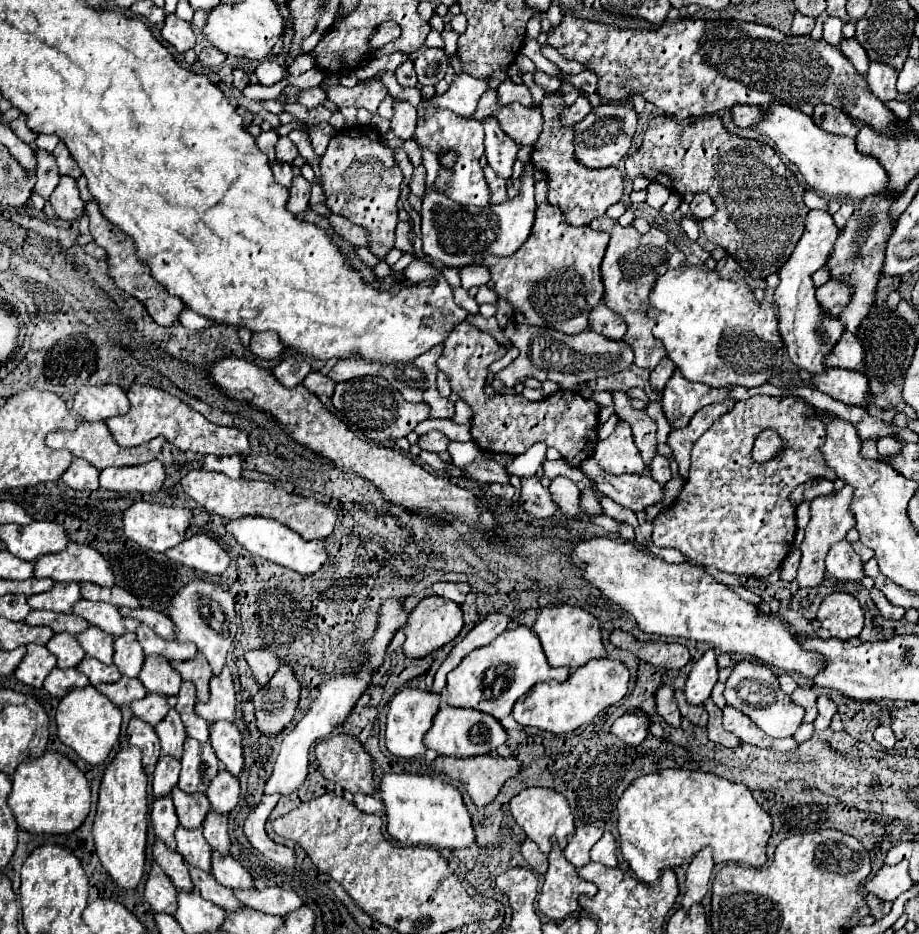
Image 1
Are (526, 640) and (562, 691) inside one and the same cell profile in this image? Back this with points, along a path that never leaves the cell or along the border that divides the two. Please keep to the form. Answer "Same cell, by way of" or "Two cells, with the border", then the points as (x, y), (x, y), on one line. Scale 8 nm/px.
Two cells, with the border (511, 714), (518, 698), (526, 695), (532, 689), (532, 686), (538, 685), (540, 682), (565, 682), (571, 673)

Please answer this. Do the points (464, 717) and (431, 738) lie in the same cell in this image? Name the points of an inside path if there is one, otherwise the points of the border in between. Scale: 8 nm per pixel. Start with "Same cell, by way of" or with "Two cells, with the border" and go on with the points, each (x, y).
Same cell, by way of (440, 738)

